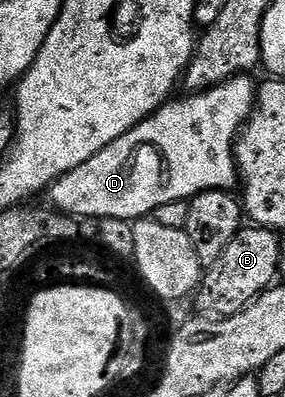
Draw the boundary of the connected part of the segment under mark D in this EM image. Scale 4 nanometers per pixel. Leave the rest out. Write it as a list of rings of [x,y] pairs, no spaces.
[[[247,73],[234,75],[224,83],[208,86],[206,91],[188,94],[187,100],[176,98],[165,103],[146,122],[138,123],[134,130],[105,145],[105,149],[101,149],[101,153],[91,157],[85,165],[77,165],[77,169],[52,183],[49,188],[50,206],[56,212],[79,219],[138,221],[154,216],[155,210],[161,205],[169,205],[169,201],[190,201],[202,191],[231,189],[234,183],[236,186],[235,141],[257,106],[257,83],[251,78]]]

